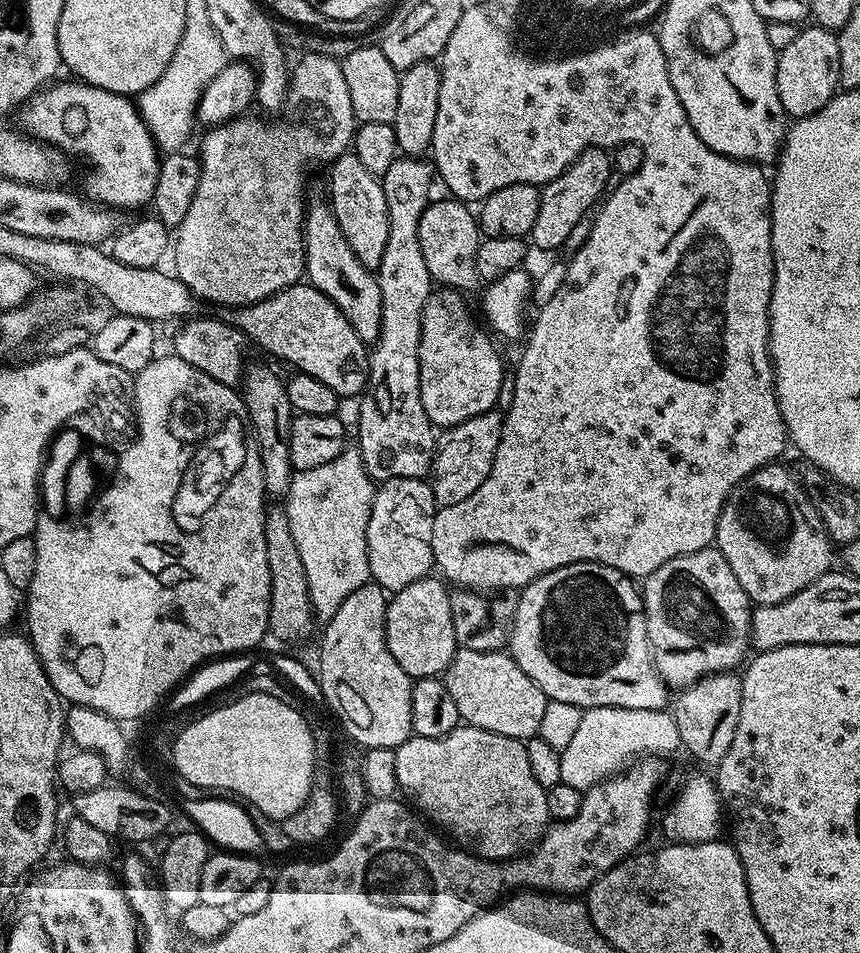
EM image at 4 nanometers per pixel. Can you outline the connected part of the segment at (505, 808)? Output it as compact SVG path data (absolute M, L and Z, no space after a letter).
M461 726L442 738L411 735L394 751L397 789L405 792L433 825L441 824L456 839L453 841L472 855L503 862L527 853L544 835L550 823L546 789L534 778L521 741Z

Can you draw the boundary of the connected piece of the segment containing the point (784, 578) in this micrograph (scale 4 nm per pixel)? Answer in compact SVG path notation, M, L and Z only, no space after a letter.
M773 462L752 472L738 487L732 490L724 502L724 508L718 518L715 547L730 562L730 570L734 570L734 578L742 582L742 590L746 590L753 605L777 604L810 586L825 572L833 567L834 544L824 531L819 514L808 501L804 486L797 473L783 468L783 463Z

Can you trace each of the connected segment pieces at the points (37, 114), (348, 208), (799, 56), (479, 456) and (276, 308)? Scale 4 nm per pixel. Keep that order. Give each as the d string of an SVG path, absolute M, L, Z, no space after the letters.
M83 82L72 84L49 83L35 92L19 109L18 117L24 123L23 131L35 140L59 149L69 157L77 156L88 163L89 172L84 176L83 195L110 208L140 208L151 205L154 186L160 173L161 153L152 141L150 130L140 116L139 107L129 97L119 96L110 90L95 88Z
M351 150L332 161L327 172L328 192L332 195L330 207L338 226L342 226L342 234L346 234L346 242L350 242L350 250L358 254L358 262L362 262L362 266L379 269L382 254L386 251L386 238L390 234L383 183L370 174L362 162L358 162Z
M801 27L794 42L790 42L790 46L786 46L786 50L779 52L776 58L778 98L782 98L784 111L792 118L822 110L822 106L826 106L840 88L839 35L830 28L808 27Z
M495 408L475 415L456 427L445 429L437 437L437 449L433 453L428 483L439 507L454 506L482 486L493 465L503 425L503 413Z
M307 282L291 284L273 296L259 300L257 304L243 306L220 306L215 309L215 319L227 320L244 333L260 348L272 356L285 360L296 367L297 373L313 376L318 382L334 390L337 396L359 397L368 382L369 349L364 340L354 334L354 326L346 322L346 314L326 298L317 288Z

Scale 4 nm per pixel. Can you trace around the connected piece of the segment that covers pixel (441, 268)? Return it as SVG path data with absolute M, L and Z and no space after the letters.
M435 199L424 208L418 226L419 245L422 247L426 268L437 285L442 284L441 287L453 291L467 292L466 290L472 290L482 282L477 272L477 252L482 233L475 213L471 213L463 201L447 199Z

